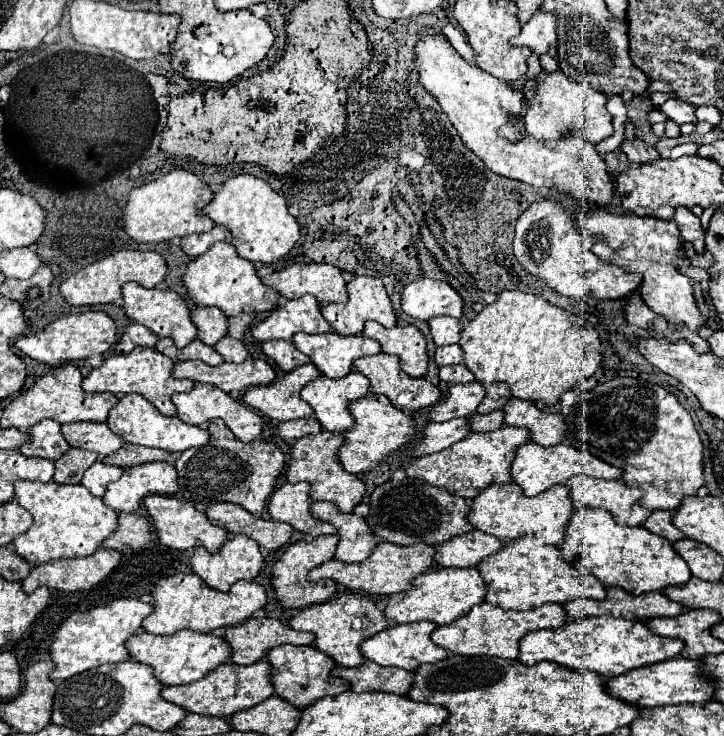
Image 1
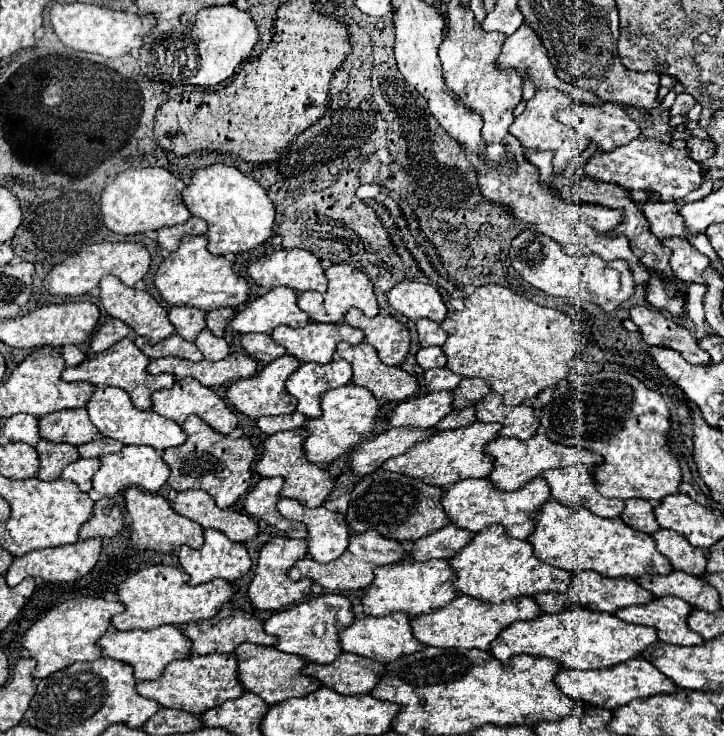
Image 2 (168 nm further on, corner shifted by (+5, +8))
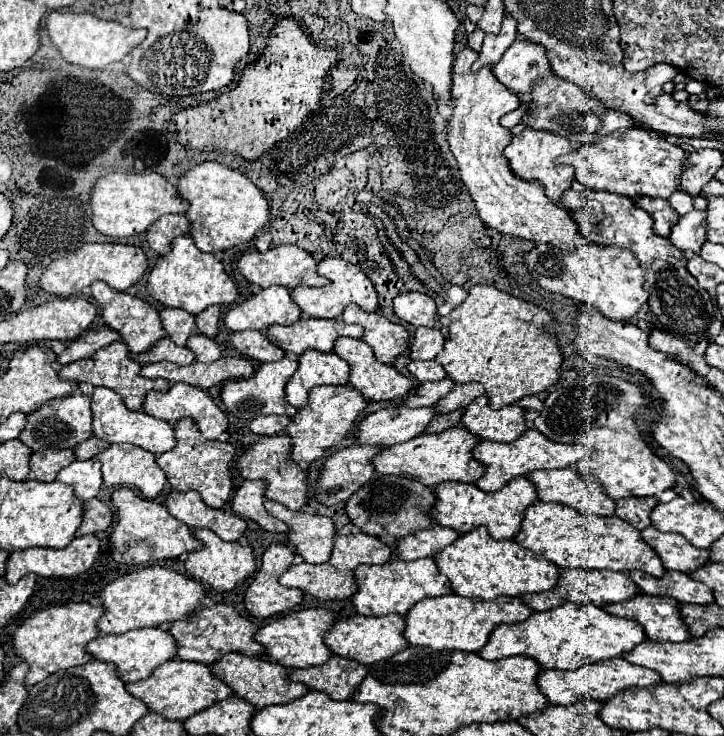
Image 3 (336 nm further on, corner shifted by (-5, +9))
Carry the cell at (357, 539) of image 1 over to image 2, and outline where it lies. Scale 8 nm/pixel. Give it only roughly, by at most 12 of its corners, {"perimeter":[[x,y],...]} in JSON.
{"perimeter":[[281,498],[277,510],[307,524],[309,556],[337,560],[349,546],[343,514]]}

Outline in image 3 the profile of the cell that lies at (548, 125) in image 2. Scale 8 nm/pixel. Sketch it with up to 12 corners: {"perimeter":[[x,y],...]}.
{"perimeter":[[527,127],[505,149],[511,173],[541,183],[559,203],[571,167],[555,159],[575,149],[549,131]]}

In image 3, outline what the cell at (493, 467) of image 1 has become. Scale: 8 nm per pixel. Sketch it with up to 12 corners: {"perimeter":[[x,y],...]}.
{"perimeter":[[461,427],[385,447],[377,473],[427,487],[473,483],[483,473]]}

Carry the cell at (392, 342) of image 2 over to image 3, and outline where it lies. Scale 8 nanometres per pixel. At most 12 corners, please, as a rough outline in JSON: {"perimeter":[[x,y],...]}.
{"perimeter":[[345,307],[375,359],[391,363],[409,347],[409,333],[381,313]]}

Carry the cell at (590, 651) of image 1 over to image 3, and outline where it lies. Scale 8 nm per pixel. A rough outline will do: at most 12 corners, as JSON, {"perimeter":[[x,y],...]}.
{"perimeter":[[563,603],[497,625],[479,651],[577,669],[645,641],[635,621]]}

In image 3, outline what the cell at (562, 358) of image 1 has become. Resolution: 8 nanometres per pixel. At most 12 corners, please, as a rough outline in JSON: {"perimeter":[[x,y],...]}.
{"perimeter":[[475,285],[435,361],[501,409],[557,383],[545,309]]}

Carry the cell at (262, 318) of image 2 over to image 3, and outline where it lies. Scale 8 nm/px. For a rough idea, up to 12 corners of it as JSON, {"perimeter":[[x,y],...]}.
{"perimeter":[[271,285],[227,309],[231,331],[291,325],[301,311],[289,291]]}

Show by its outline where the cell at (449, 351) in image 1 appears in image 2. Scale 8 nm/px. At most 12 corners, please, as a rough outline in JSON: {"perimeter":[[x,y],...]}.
{"perimeter":[[441,346],[421,348],[417,364],[423,370],[447,364]]}

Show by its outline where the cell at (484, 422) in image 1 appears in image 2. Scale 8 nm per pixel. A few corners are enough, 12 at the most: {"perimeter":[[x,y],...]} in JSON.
{"perimeter":[[475,408],[453,410],[443,418],[439,430],[455,430],[477,422]]}

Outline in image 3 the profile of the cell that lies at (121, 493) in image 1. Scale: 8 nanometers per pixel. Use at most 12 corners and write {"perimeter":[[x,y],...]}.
{"perimeter":[[135,445],[95,455],[109,487],[133,487],[155,499],[167,477],[155,457]]}

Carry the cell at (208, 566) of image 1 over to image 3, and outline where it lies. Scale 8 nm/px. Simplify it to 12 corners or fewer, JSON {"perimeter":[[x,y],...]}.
{"perimeter":[[195,529],[185,569],[217,593],[255,573],[251,547]]}

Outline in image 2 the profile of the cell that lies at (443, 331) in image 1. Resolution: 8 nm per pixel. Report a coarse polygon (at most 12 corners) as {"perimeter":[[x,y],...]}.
{"perimeter":[[417,320],[421,346],[443,346],[447,332],[439,322]]}

